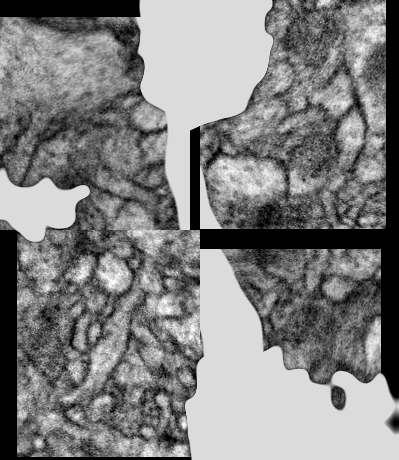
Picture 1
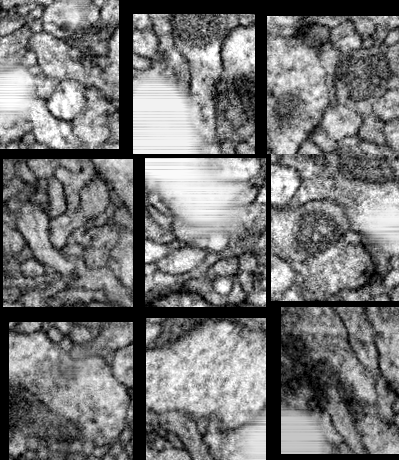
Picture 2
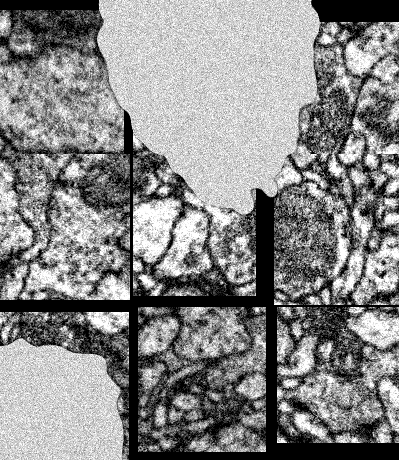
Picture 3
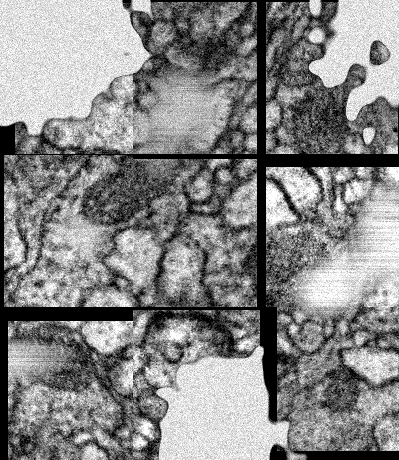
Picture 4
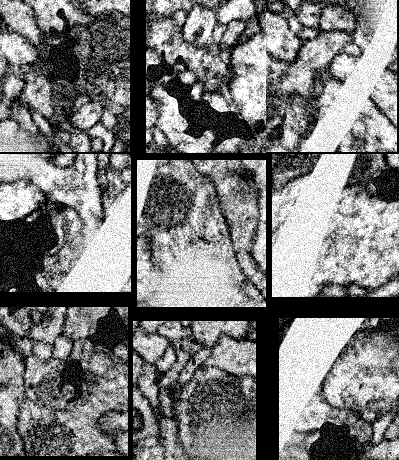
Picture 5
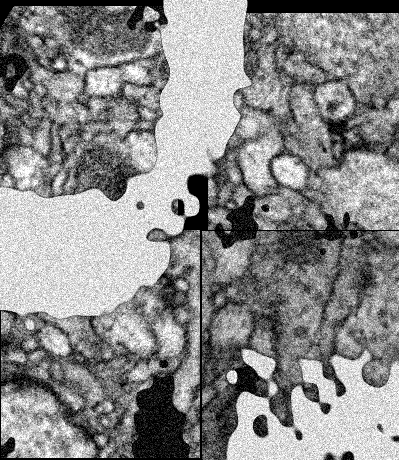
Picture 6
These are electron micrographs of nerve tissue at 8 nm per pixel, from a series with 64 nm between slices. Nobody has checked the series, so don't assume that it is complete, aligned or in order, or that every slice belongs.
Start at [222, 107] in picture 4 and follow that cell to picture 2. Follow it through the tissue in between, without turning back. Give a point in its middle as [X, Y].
[58, 135]

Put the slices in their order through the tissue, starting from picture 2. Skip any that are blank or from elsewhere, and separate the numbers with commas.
2, 1, 6, 5, 3, 4

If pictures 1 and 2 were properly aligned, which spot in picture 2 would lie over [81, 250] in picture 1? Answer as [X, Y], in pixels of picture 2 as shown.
[324, 407]

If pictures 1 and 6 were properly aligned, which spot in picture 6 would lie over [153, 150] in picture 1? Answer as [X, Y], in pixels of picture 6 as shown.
[263, 188]

